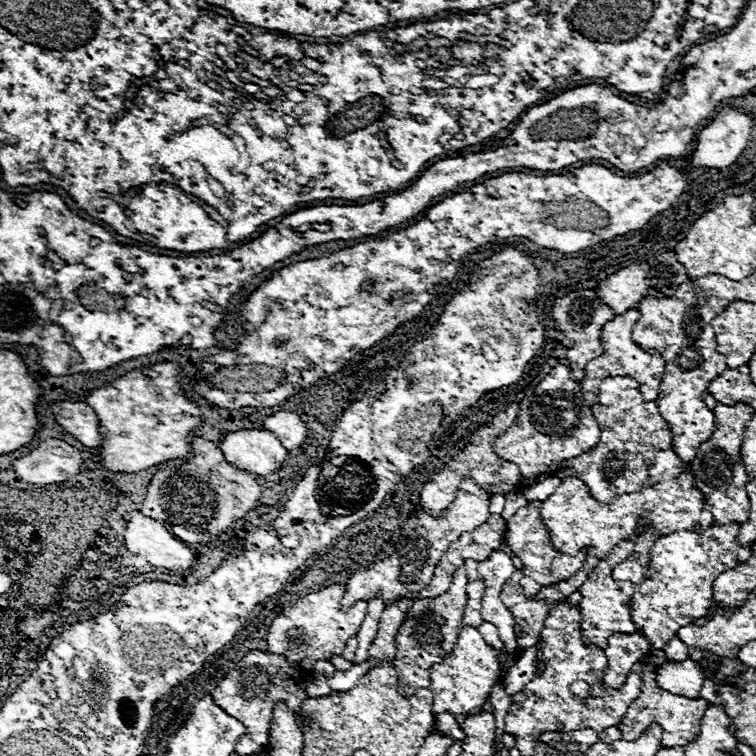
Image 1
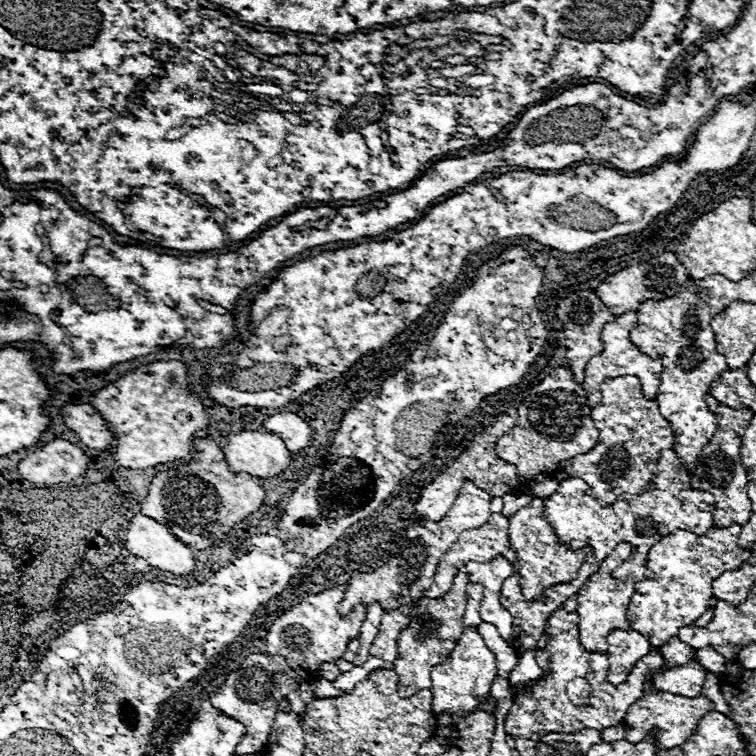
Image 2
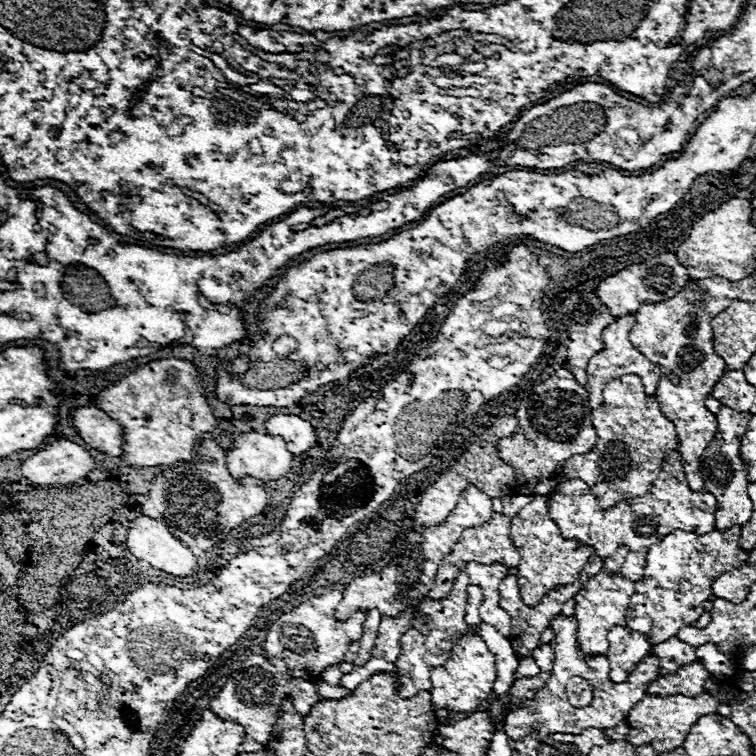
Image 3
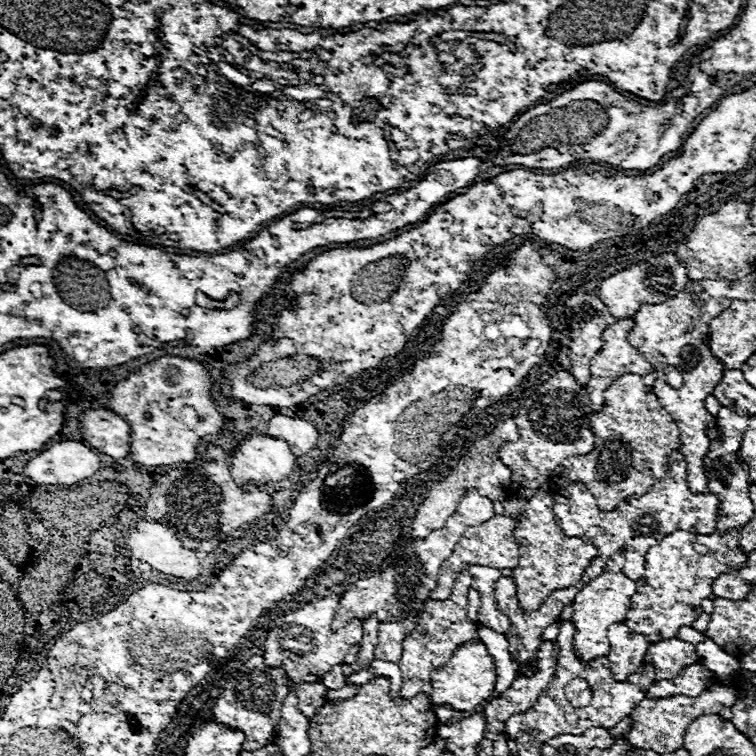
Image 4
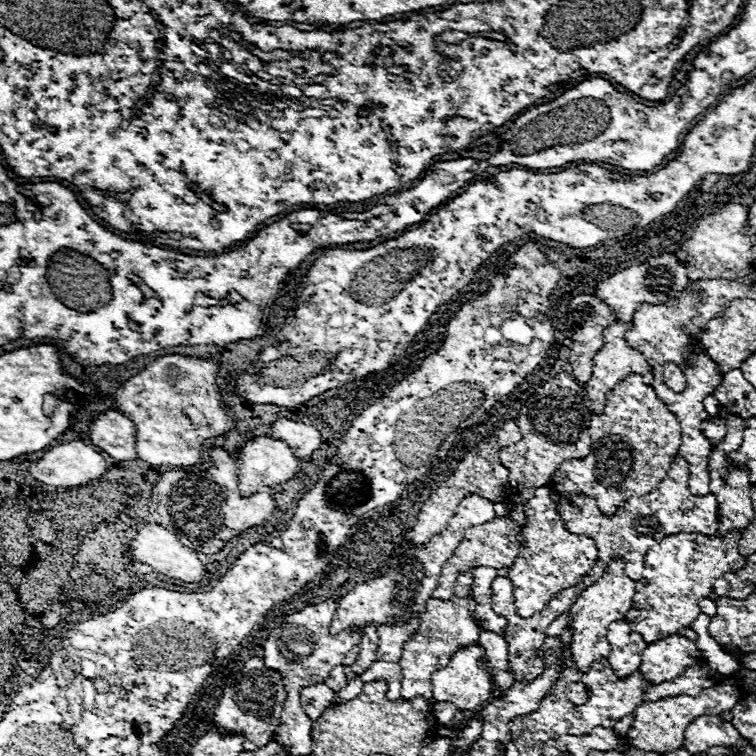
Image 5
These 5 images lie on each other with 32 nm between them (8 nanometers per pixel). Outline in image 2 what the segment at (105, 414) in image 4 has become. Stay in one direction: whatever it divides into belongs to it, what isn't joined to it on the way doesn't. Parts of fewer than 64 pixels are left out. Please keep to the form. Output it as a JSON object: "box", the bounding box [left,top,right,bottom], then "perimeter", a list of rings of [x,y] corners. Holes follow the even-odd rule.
{"box":[60,404,112,450],"perimeter":[[[64,404],[60,408],[62,422],[70,428],[78,440],[82,440],[88,448],[106,450],[112,440],[112,434],[106,430],[106,424],[90,404]]]}

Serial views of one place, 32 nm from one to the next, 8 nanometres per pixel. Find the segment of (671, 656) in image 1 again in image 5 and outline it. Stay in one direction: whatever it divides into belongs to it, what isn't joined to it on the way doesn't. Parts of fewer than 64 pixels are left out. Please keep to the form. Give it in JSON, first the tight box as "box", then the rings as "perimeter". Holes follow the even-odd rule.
{"box":[640,634,700,684],"perimeter":[[[672,634],[662,642],[648,644],[648,648],[642,654],[640,672],[652,684],[658,684],[662,680],[672,680],[680,676],[688,666],[694,666],[696,662],[700,662],[696,658],[700,658],[696,644],[678,634]]]}

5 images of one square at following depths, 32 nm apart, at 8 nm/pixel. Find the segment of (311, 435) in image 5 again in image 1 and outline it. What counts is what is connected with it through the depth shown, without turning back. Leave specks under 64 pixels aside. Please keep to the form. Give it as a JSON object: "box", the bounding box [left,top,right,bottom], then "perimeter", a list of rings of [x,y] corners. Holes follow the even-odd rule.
{"box":[262,410,308,450],"perimeter":[[[280,410],[280,412],[266,416],[262,426],[264,426],[264,430],[274,432],[288,450],[300,448],[306,440],[306,432],[308,432],[306,424],[300,420],[300,416],[290,410]]]}

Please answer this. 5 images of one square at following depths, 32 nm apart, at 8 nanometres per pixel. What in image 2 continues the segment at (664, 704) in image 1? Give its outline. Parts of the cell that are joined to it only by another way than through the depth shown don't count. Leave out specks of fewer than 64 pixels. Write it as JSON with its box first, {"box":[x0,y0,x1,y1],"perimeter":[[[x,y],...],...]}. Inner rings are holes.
{"box":[624,678,714,750],"perimeter":[[[652,678],[646,680],[644,686],[644,698],[640,702],[632,704],[632,710],[628,710],[628,718],[624,718],[624,738],[628,742],[640,742],[644,736],[650,734],[654,726],[660,730],[660,740],[658,748],[668,750],[674,746],[684,746],[684,742],[694,734],[700,718],[712,710],[714,704],[707,697],[700,695],[696,698],[687,698],[684,696],[674,696],[674,694],[660,694],[660,690],[652,690]]]}

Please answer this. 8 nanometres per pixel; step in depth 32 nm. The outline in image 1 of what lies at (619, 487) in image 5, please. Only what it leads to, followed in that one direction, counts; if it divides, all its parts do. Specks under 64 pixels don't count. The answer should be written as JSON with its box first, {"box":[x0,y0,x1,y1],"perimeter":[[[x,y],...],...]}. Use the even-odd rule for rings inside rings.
{"box":[556,376,672,502],"perimeter":[[[616,376],[606,378],[600,384],[598,404],[592,408],[592,412],[600,426],[600,442],[586,454],[560,462],[556,476],[580,478],[588,486],[590,494],[600,502],[610,502],[626,492],[638,492],[648,478],[648,470],[652,468],[656,454],[672,448],[672,432],[662,418],[658,404],[642,400],[636,380]]]}

